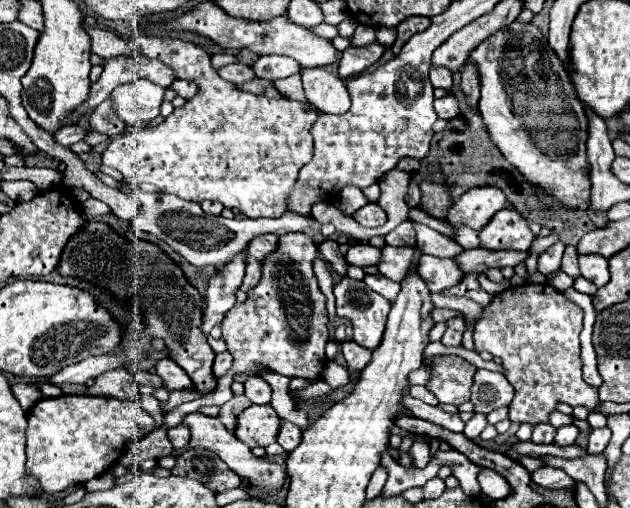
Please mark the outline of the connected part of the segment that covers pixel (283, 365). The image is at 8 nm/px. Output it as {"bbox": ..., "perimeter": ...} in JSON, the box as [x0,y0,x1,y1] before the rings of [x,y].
{"bbox":[120,234,328,466],"perimeter":[[[286,234],[280,238],[278,250],[274,256],[262,262],[262,280],[256,288],[248,292],[248,300],[244,304],[236,304],[222,322],[222,338],[226,342],[228,352],[234,356],[234,364],[225,376],[218,380],[214,392],[199,399],[180,404],[172,412],[164,416],[164,426],[148,434],[146,438],[128,446],[120,464],[132,466],[134,462],[142,462],[148,458],[162,458],[172,452],[172,444],[166,436],[166,430],[178,426],[184,414],[192,414],[204,406],[222,406],[232,398],[231,384],[236,374],[258,374],[260,366],[266,370],[288,376],[288,378],[306,378],[310,382],[318,382],[322,378],[322,370],[326,366],[324,346],[328,342],[328,310],[326,296],[318,288],[316,276],[312,272],[312,260],[318,256],[318,248],[306,234]]]}

